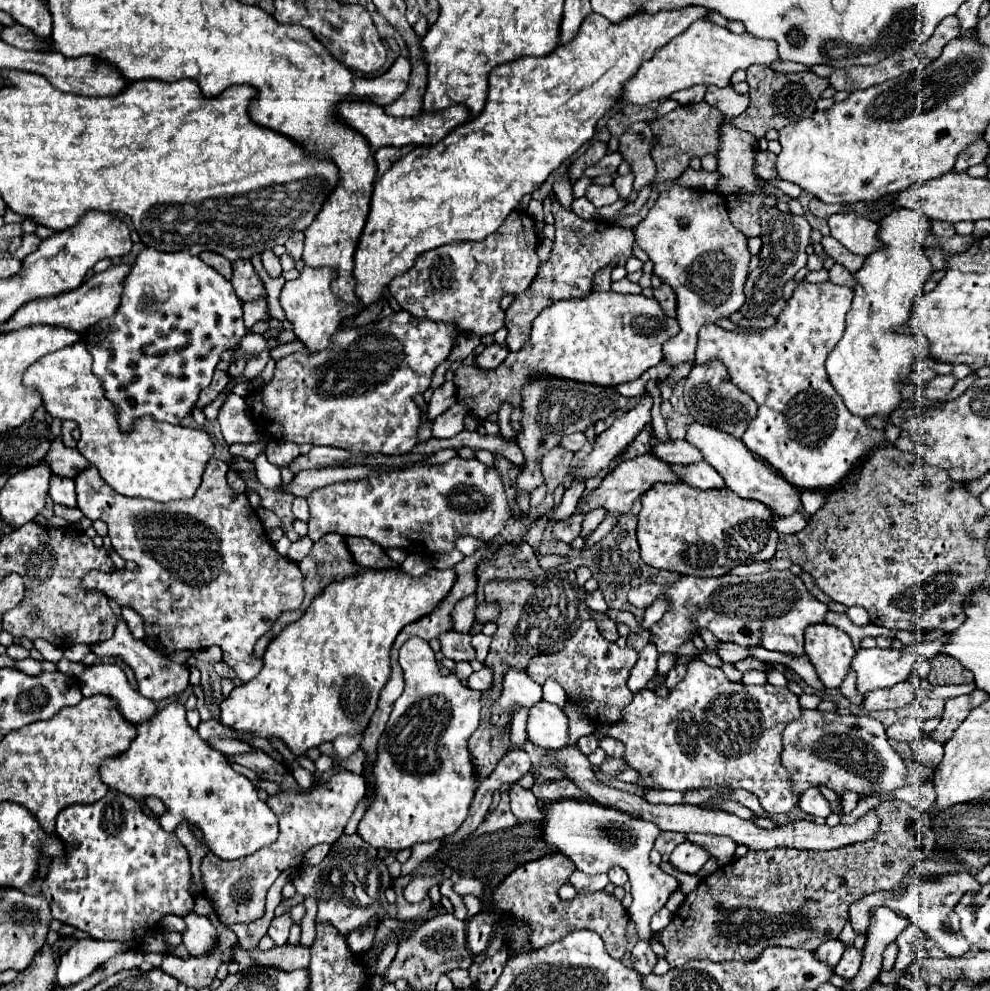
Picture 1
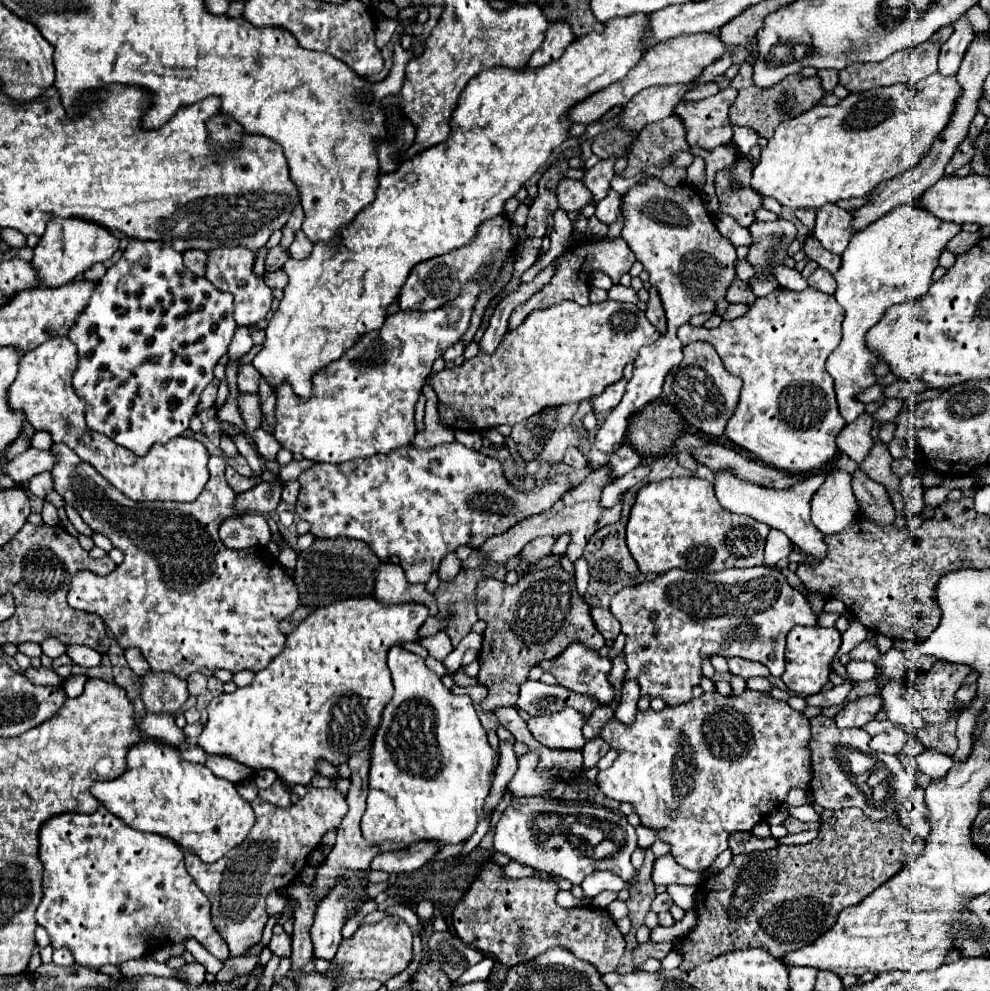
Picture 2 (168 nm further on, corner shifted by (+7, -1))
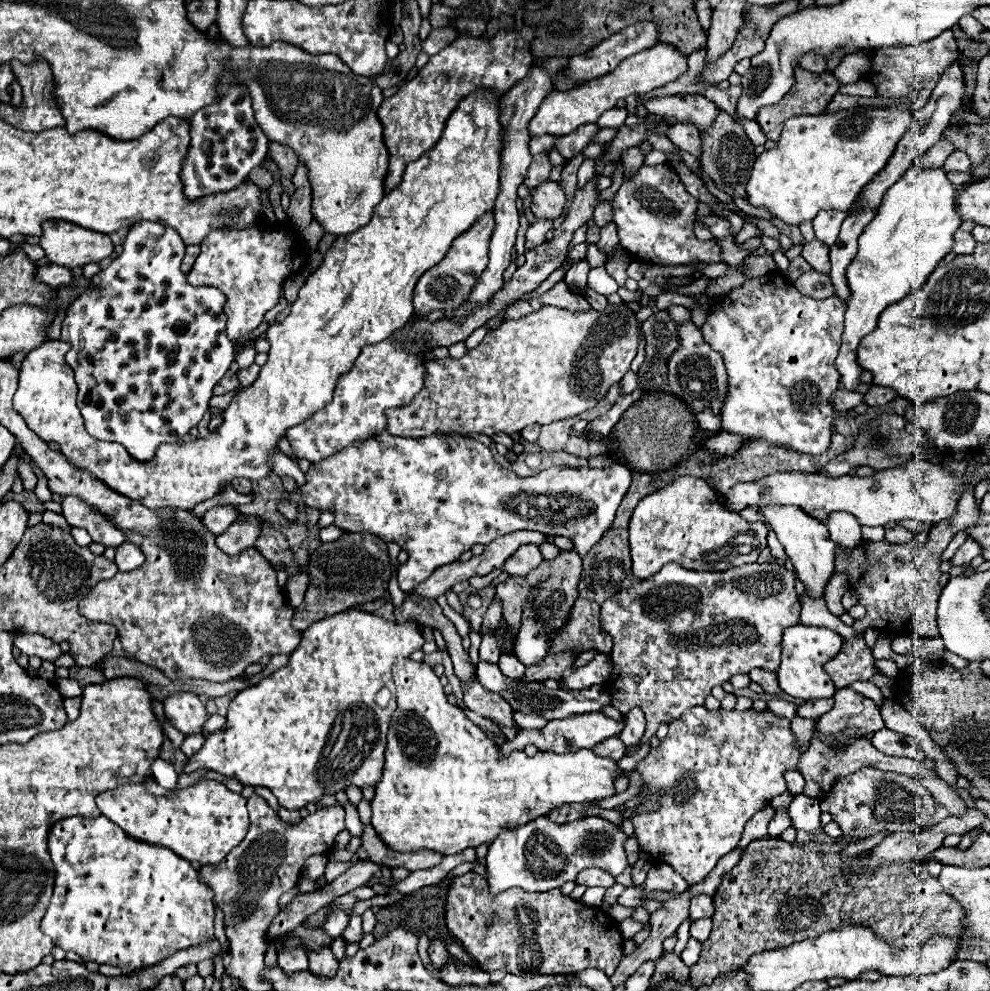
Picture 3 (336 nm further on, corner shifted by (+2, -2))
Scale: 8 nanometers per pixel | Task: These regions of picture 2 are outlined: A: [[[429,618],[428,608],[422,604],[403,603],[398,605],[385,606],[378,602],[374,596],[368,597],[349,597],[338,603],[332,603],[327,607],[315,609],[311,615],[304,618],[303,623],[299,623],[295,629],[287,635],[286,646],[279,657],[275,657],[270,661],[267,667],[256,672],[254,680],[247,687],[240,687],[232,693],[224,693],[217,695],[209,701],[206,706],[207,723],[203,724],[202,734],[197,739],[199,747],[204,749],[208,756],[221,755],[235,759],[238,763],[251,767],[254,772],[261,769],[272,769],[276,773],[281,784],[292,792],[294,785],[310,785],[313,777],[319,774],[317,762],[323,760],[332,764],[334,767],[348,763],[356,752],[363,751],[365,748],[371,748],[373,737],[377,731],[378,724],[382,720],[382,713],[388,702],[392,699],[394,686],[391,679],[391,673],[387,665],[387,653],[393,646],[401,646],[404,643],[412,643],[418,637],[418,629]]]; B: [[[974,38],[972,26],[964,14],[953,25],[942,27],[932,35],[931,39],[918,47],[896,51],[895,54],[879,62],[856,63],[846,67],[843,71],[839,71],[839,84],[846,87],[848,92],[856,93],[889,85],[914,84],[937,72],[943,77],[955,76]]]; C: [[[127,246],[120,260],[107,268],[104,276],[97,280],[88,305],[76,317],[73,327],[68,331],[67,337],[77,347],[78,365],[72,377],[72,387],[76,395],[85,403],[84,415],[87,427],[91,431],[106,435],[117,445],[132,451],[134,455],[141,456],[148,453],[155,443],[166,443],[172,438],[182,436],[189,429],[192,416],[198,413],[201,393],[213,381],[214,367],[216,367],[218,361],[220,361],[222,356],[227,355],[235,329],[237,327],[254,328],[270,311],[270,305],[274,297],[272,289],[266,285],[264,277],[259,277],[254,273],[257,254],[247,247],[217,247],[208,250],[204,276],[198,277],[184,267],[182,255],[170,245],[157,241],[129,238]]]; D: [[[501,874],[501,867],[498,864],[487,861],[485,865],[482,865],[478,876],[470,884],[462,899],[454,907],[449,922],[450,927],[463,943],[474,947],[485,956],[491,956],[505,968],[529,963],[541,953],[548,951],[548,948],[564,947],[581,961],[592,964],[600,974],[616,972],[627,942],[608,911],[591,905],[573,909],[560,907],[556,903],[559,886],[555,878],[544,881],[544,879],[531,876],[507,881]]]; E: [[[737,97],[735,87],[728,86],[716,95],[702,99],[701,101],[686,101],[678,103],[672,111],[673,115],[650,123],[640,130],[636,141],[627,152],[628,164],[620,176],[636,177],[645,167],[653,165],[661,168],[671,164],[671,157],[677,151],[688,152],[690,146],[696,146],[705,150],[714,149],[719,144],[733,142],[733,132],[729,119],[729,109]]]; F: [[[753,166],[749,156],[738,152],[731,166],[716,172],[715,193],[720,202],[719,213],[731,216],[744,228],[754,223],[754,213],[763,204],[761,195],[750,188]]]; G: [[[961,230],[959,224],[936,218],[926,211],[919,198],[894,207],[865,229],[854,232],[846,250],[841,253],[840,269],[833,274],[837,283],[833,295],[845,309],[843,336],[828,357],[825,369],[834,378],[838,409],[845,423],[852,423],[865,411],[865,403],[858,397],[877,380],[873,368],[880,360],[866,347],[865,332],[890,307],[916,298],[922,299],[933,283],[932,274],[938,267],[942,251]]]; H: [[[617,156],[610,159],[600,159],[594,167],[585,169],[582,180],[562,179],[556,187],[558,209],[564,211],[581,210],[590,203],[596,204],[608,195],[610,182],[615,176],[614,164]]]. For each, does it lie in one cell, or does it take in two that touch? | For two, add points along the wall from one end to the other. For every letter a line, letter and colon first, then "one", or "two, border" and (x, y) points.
A: one
B: two, border (952, 25), (951, 35), (942, 44), (938, 53), (937, 71)
C: two, border (203, 277), (232, 296), (232, 316), (237, 326)
D: one
E: two, border (673, 114), (682, 121), (686, 142), (689, 146)
F: one
G: one
H: two, border (580, 182), (591, 195), (591, 202)

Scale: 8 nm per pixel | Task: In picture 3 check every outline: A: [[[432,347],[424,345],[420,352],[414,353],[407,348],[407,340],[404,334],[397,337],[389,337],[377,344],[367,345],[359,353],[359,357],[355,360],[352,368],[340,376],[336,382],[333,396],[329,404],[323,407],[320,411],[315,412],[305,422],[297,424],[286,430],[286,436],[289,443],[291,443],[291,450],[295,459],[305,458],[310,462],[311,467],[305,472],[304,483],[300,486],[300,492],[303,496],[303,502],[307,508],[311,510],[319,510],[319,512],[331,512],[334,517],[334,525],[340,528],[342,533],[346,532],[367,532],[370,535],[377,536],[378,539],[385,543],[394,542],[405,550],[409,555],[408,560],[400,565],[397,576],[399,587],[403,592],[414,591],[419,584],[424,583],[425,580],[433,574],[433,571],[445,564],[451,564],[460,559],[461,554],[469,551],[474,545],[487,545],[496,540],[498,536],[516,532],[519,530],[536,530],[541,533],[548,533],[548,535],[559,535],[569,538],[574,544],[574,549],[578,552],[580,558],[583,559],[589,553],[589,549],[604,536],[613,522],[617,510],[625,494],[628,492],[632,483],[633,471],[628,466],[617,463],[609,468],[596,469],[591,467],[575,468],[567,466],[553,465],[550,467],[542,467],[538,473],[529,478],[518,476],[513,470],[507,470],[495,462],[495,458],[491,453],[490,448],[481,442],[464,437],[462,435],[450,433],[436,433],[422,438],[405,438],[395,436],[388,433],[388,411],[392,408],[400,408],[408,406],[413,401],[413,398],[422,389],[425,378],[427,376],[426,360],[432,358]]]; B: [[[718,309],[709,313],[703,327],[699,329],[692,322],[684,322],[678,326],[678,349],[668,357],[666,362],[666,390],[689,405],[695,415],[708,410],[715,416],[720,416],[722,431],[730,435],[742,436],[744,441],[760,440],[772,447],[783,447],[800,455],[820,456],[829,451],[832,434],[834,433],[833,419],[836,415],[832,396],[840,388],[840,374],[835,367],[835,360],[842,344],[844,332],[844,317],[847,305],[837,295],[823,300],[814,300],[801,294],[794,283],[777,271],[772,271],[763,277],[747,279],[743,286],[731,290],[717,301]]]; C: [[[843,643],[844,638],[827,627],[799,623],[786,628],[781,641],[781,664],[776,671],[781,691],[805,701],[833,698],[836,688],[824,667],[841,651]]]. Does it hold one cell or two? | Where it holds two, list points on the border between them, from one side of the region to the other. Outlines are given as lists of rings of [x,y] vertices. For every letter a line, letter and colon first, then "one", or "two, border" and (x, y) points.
A: two, border (387, 431), (383, 431), (364, 442), (348, 445), (336, 454), (310, 464)
B: two, border (700, 328), (704, 339), (722, 357), (726, 370), (728, 391), (720, 415)
C: one

